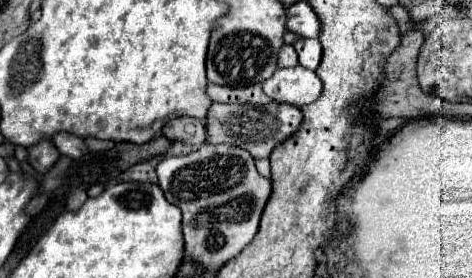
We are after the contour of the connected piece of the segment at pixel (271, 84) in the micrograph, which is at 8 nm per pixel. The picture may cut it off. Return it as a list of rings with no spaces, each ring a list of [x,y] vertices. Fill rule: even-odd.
[[[301,65],[277,69],[263,83],[265,95],[273,97],[279,103],[289,103],[297,107],[313,103],[321,95],[321,89],[323,89],[321,79]]]

